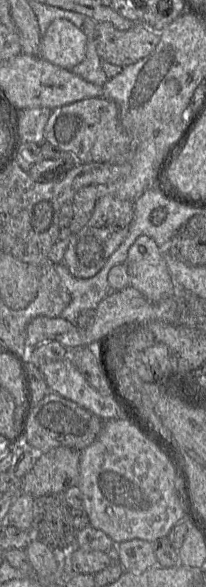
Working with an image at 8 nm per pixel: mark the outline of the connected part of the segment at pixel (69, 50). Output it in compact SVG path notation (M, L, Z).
M57 18L41 37L39 56L71 71L85 58L86 46L87 36L82 29L65 18Z

